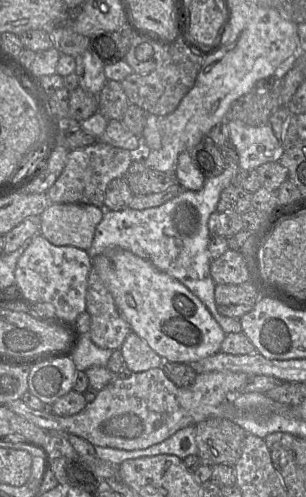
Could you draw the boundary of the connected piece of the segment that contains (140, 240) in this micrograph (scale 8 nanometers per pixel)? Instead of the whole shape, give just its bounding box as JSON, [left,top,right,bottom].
[87,165,241,334]

